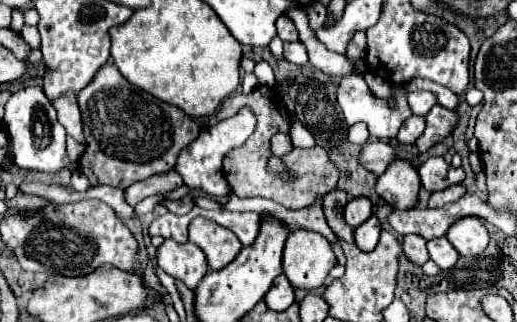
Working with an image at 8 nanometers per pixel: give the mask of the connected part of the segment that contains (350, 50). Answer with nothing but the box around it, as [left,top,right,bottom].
[347,30,366,59]

